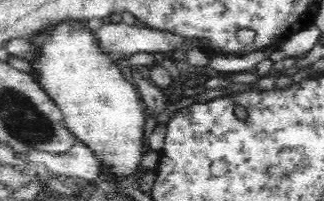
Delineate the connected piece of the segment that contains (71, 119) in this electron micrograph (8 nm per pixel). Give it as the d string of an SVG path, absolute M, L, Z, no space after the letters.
M60 21L56 25L40 29L39 34L31 40L33 46L39 50L39 58L33 62L33 70L42 90L62 113L65 128L74 138L86 144L101 164L115 176L143 176L141 160L145 154L143 136L145 136L145 112L143 104L139 102L139 90L129 80L125 80L119 66L115 66L114 58L105 53L100 47L100 40L95 32L85 26L83 21Z

